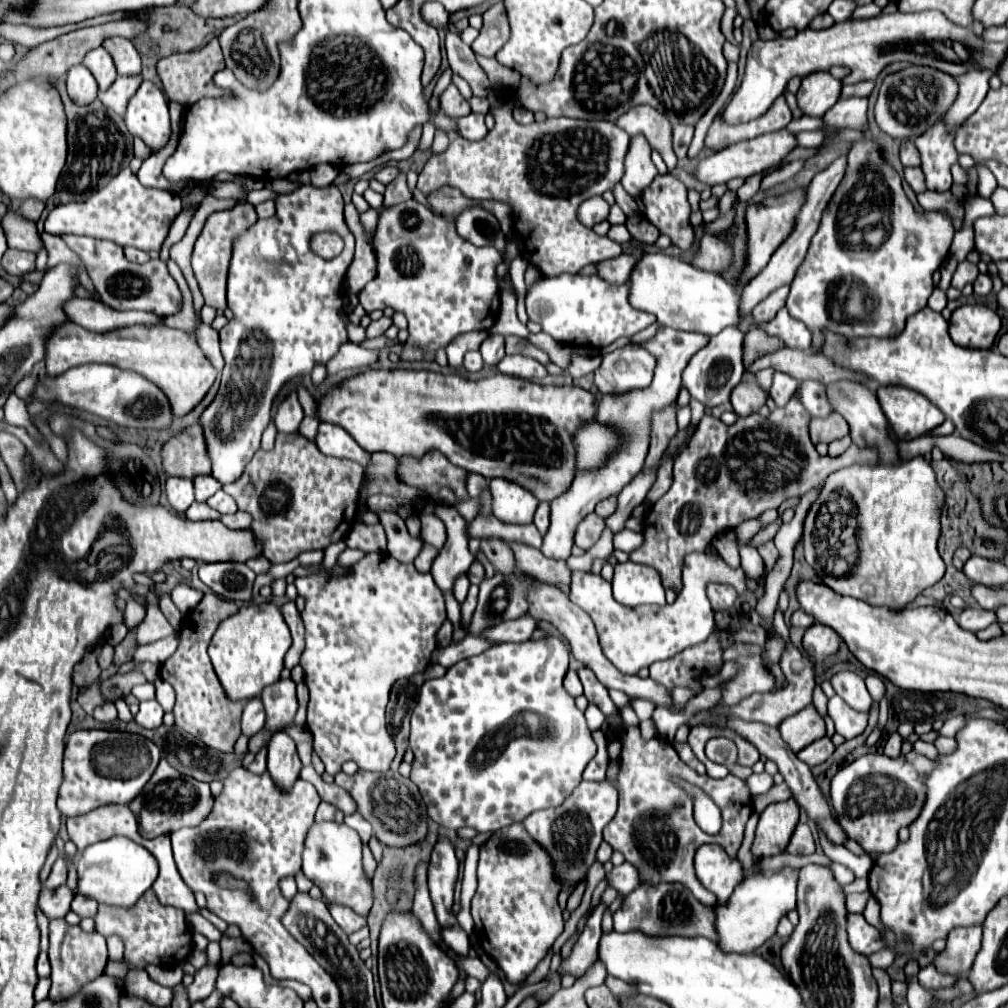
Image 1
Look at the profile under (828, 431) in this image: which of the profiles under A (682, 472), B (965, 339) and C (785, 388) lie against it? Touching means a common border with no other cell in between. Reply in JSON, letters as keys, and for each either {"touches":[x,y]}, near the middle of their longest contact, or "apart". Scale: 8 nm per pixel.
{"A":{"touches":[809,433]},"B":"apart","C":"apart"}

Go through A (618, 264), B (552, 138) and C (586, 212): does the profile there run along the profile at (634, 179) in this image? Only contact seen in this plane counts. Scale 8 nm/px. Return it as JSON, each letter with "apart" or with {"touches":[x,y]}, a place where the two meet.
{"A":"apart","B":{"touches":[624,159]},"C":"apart"}

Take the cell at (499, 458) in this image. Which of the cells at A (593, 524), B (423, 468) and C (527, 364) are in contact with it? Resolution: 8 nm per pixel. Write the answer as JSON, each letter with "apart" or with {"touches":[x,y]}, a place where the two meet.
{"A":"apart","B":{"touches":[441,453]},"C":{"touches":[522,378]}}

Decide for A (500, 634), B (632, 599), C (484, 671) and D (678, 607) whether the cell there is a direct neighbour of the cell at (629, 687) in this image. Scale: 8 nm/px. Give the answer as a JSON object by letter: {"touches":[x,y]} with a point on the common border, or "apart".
{"A":{"touches":[532,617]},"B":"apart","C":{"touches":[567,644]},"D":{"touches":[598,639]}}

